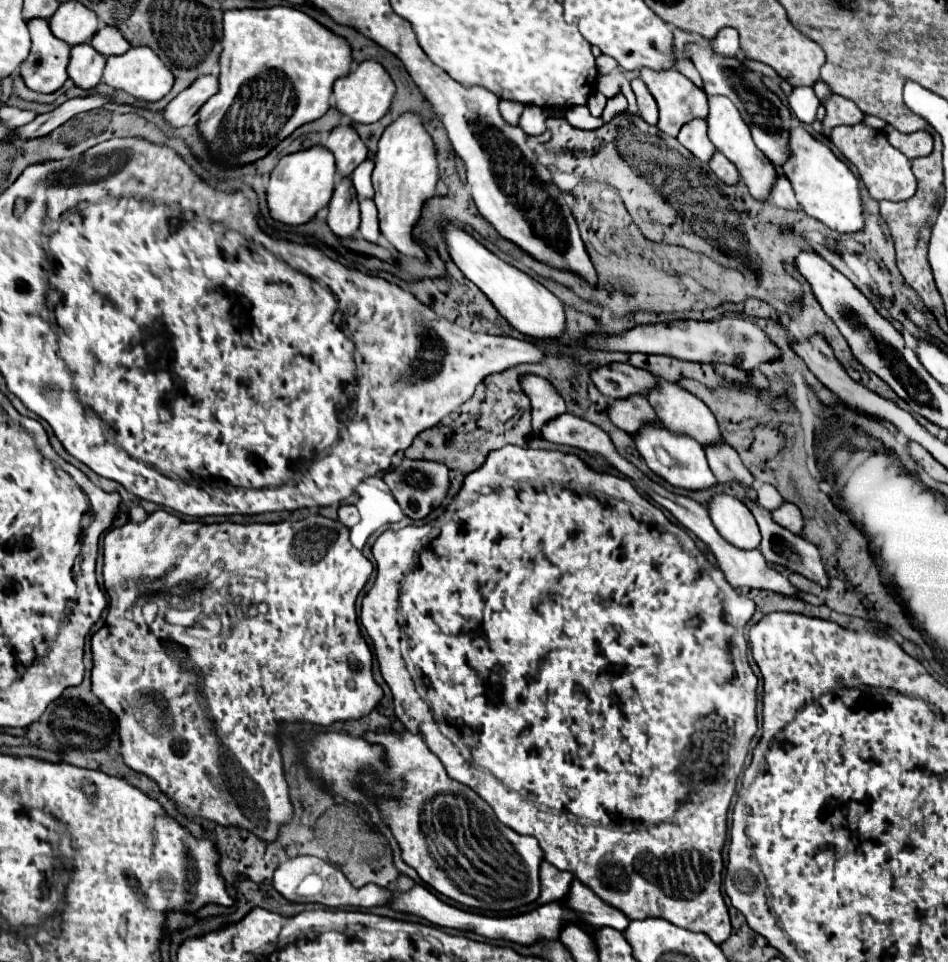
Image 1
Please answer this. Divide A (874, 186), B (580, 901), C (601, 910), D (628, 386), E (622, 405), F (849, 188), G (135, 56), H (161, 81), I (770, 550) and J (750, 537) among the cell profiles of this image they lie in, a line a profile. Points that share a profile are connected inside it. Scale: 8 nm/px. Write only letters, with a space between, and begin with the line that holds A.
A
B C
D
E
F
G H
I
J

